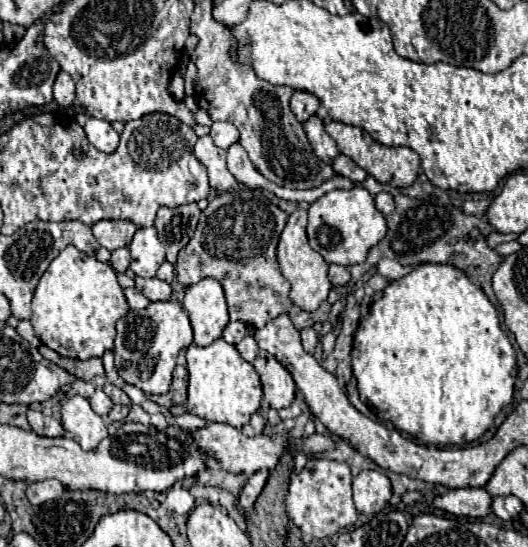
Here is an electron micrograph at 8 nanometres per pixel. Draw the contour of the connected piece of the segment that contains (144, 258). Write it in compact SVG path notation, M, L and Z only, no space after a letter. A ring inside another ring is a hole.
M141 228L135 232L131 244L131 270L135 276L141 278L153 278L159 270L159 266L165 262L165 248L157 238L155 228Z

